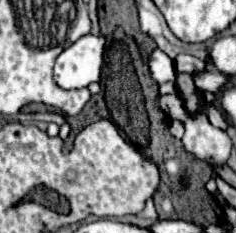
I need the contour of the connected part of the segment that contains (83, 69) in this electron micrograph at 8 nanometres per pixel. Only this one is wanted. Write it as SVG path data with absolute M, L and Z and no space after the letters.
M85 34L71 46L67 46L55 62L55 82L57 86L85 88L91 82L99 82L105 54L105 38Z

